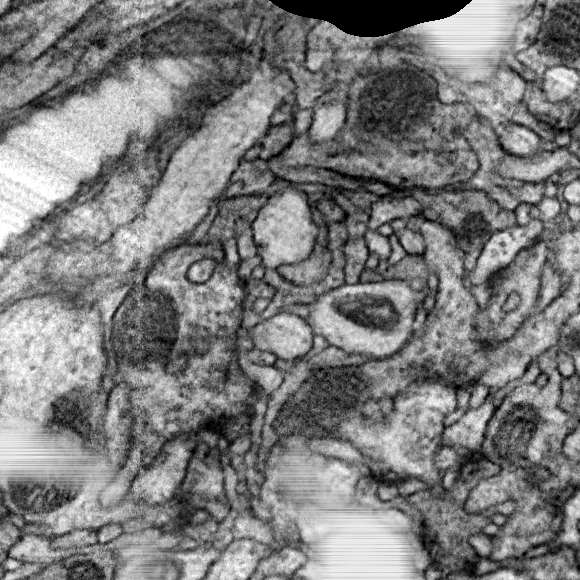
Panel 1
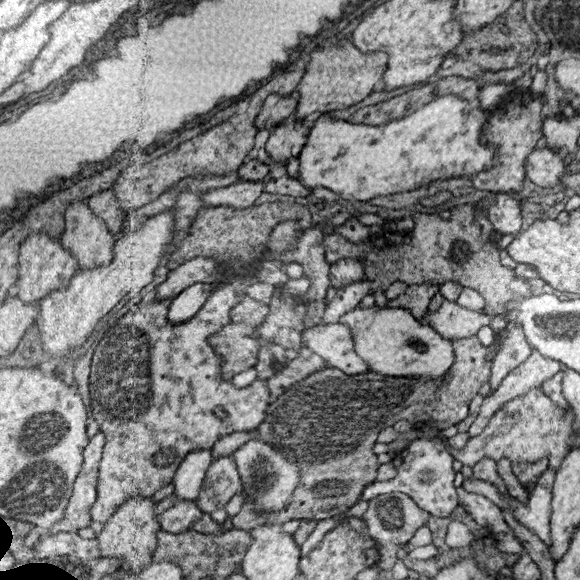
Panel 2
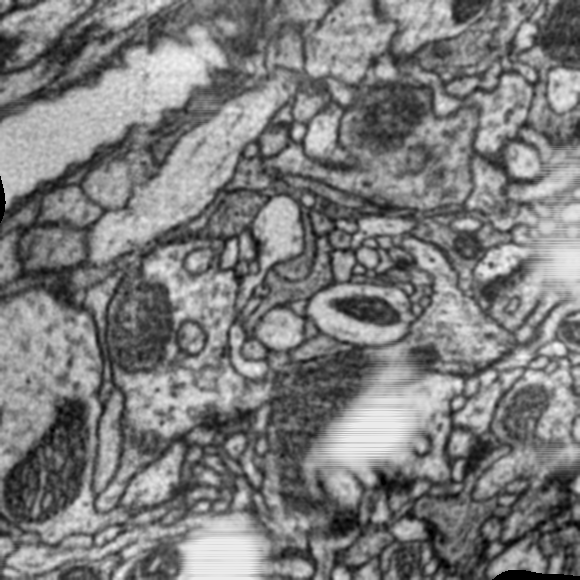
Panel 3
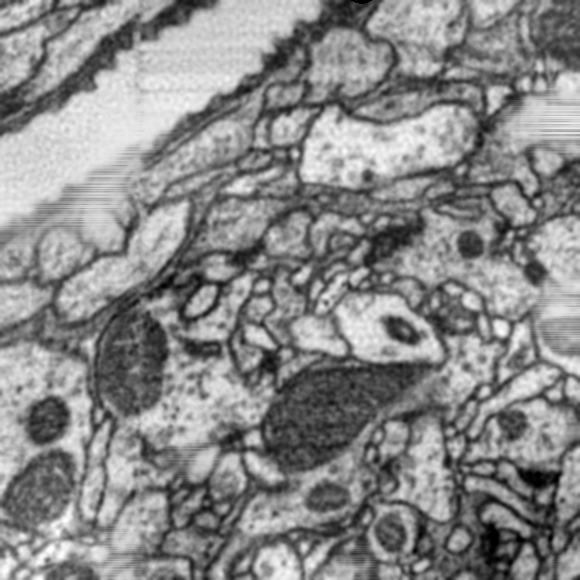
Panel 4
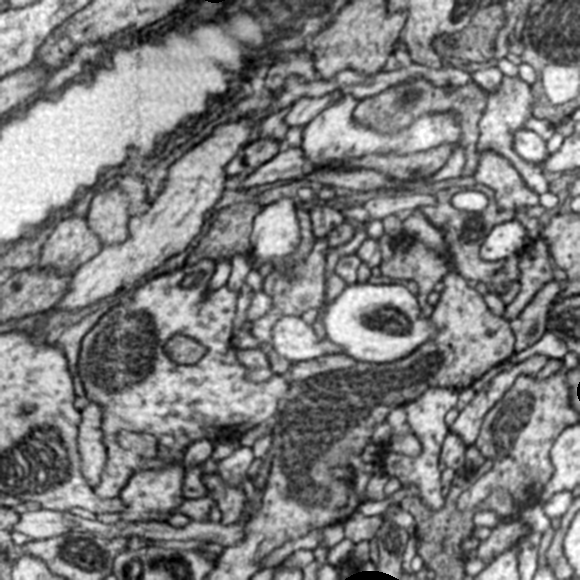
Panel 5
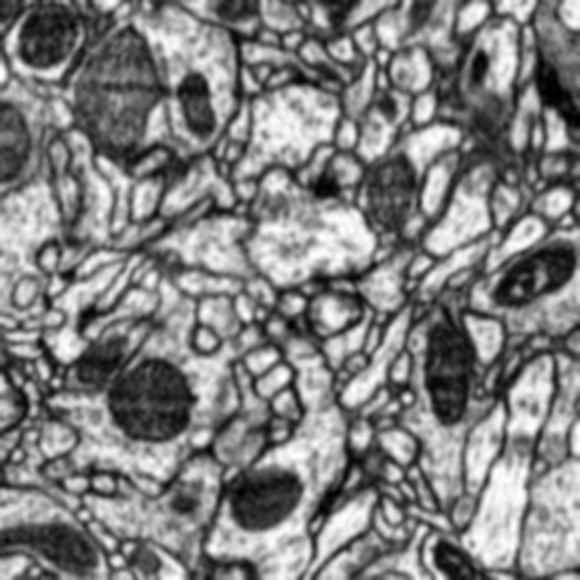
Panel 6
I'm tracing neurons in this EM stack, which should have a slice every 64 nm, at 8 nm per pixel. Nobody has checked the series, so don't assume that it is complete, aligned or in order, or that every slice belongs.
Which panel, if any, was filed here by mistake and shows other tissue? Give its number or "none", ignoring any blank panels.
6

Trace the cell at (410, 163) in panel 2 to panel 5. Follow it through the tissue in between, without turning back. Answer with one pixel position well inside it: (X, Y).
(329, 139)

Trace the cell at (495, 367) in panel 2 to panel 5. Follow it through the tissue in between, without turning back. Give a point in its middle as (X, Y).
(531, 325)

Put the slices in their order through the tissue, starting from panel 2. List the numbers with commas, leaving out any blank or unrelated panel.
2, 4, 5, 3, 1

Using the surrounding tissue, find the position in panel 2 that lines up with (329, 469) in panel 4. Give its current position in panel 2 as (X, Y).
(330, 462)

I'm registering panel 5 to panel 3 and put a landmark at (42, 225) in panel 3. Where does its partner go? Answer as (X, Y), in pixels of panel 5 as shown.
(48, 258)

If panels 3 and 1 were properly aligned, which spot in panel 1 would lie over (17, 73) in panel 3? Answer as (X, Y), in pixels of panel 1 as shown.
(16, 77)

